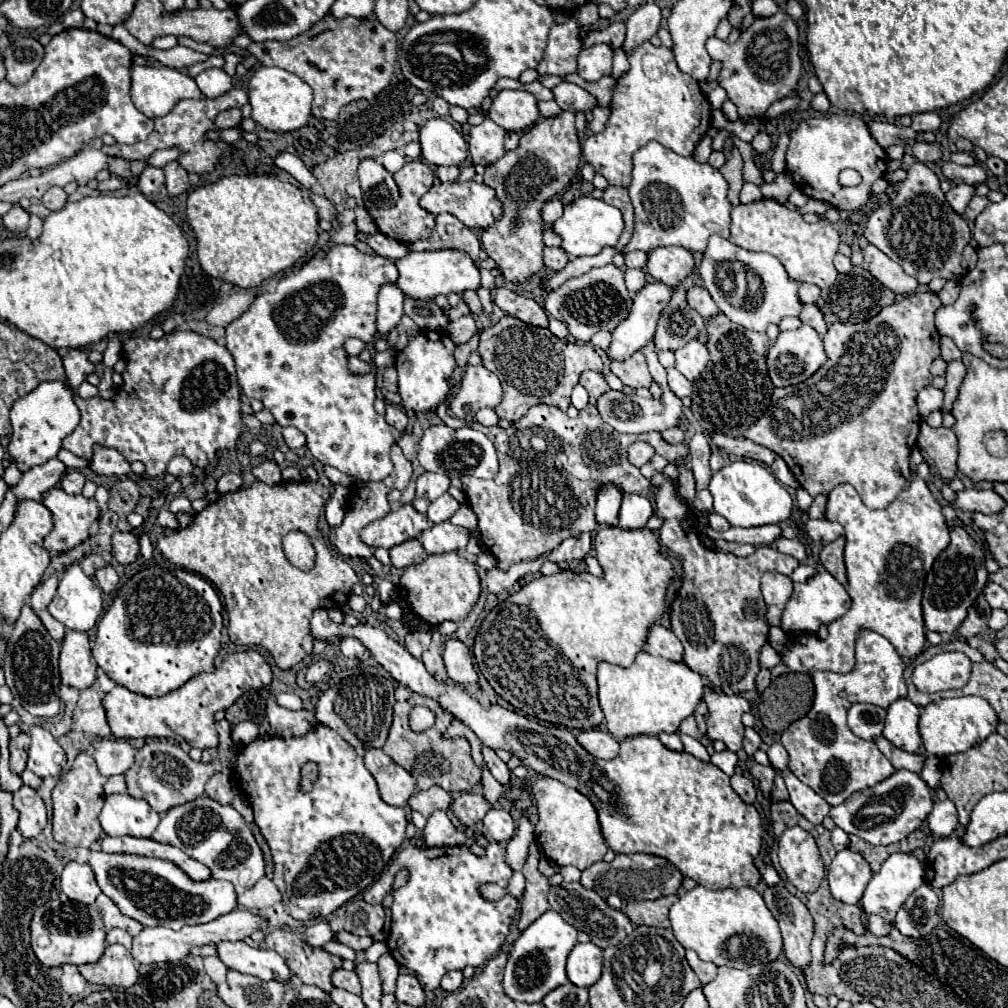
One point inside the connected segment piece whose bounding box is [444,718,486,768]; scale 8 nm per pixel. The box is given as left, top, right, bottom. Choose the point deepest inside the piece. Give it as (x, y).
(456, 728)

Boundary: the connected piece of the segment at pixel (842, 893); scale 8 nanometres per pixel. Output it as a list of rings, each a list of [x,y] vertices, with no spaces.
[[[862,854],[836,856],[828,866],[828,882],[832,896],[846,904],[860,902],[870,878],[872,870]]]

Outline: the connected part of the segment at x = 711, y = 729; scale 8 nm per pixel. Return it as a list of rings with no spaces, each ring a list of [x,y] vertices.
[[[712,690],[704,694],[704,702],[708,706],[708,738],[722,740],[730,752],[742,750],[744,724],[740,722],[740,716],[750,712],[748,700]]]

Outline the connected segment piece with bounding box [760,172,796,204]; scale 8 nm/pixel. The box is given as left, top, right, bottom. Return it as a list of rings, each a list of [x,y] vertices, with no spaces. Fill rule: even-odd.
[[[786,172],[778,174],[774,182],[764,182],[764,184],[760,186],[764,198],[772,198],[772,200],[776,200],[776,202],[780,202],[780,204],[784,204],[784,202],[788,200],[788,196],[790,196],[790,192],[792,192],[794,188],[796,188],[796,184],[792,182],[792,178],[790,178]]]

